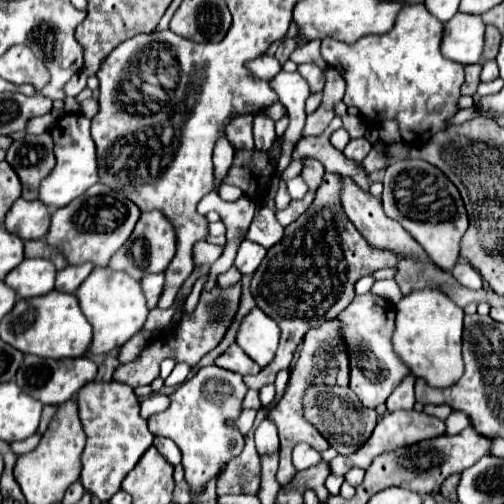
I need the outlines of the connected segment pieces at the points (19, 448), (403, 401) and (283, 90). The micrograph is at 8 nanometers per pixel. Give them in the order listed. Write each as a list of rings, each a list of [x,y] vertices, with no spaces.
[[[35,432],[33,436],[29,436],[29,438],[25,438],[25,440],[19,440],[19,442],[11,442],[11,448],[13,448],[17,454],[29,452],[29,450],[33,450],[33,448],[37,446],[39,438],[41,438],[41,434],[39,434],[39,432]]]
[[[409,372],[401,384],[393,390],[393,394],[387,398],[387,410],[409,410],[415,404],[415,394],[413,394],[413,386],[415,386],[415,376]]]
[[[281,70],[269,84],[277,92],[281,104],[287,108],[287,114],[289,114],[289,126],[283,134],[281,152],[275,162],[275,174],[281,174],[291,164],[291,154],[297,142],[303,138],[306,120],[305,103],[311,90],[299,72],[289,74]]]

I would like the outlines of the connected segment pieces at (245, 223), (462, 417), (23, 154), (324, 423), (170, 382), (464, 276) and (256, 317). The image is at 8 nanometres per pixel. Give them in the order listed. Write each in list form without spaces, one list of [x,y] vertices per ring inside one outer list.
[[[211,192],[209,196],[205,196],[199,204],[197,204],[197,212],[199,214],[207,214],[209,210],[215,210],[221,214],[221,220],[225,222],[227,226],[227,248],[225,252],[221,254],[221,258],[217,262],[213,262],[211,266],[211,278],[209,282],[205,284],[205,290],[209,290],[215,282],[217,282],[217,276],[225,270],[229,270],[229,266],[233,264],[233,258],[235,258],[235,252],[237,252],[237,246],[239,242],[243,240],[241,238],[241,232],[247,232],[253,220],[253,212],[255,212],[255,200],[249,198],[249,196],[241,196],[239,200],[235,202],[225,202],[219,198],[219,194]]]
[[[453,412],[447,420],[445,420],[445,426],[447,426],[447,434],[457,434],[461,432],[463,428],[467,428],[471,422],[467,418],[467,414],[463,412]]]
[[[49,132],[31,136],[25,134],[7,150],[7,162],[13,166],[17,176],[23,184],[23,198],[25,200],[37,200],[39,198],[39,186],[43,178],[55,168],[55,154],[53,154],[53,138]]]
[[[313,386],[305,392],[305,418],[327,438],[329,446],[333,446],[339,454],[357,452],[371,436],[377,424],[377,412],[373,408],[363,408],[355,396],[341,400],[341,388],[325,388]]]
[[[177,364],[173,368],[173,372],[169,374],[169,378],[165,380],[165,386],[179,386],[179,384],[183,384],[187,380],[189,372],[191,372],[191,368],[187,368],[187,364]]]
[[[459,264],[459,266],[455,266],[451,274],[453,274],[455,280],[457,280],[461,286],[465,286],[465,288],[479,290],[479,288],[483,286],[481,276],[479,276],[479,274],[469,266],[469,264]]]
[[[253,308],[245,316],[245,320],[237,332],[237,344],[259,366],[267,366],[275,358],[279,334],[281,334],[281,330],[279,330],[277,322],[273,318],[269,318],[263,310]]]

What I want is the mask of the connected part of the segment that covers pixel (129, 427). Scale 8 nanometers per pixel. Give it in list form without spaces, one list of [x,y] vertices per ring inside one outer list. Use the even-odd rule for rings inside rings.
[[[89,382],[79,394],[79,418],[87,434],[87,446],[81,454],[83,470],[81,484],[101,502],[107,502],[119,492],[123,478],[135,468],[143,452],[153,444],[153,434],[147,430],[147,420],[139,416],[139,400],[131,386],[121,382]]]

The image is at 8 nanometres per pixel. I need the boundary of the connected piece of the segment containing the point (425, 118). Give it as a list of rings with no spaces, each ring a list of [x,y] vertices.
[[[411,4],[401,8],[391,32],[363,36],[355,44],[325,38],[321,56],[345,78],[347,92],[343,102],[347,106],[357,106],[361,116],[375,125],[386,119],[397,120],[401,136],[409,142],[409,130],[435,134],[457,112],[463,66],[441,54],[441,38],[443,22],[433,18],[423,4]]]

